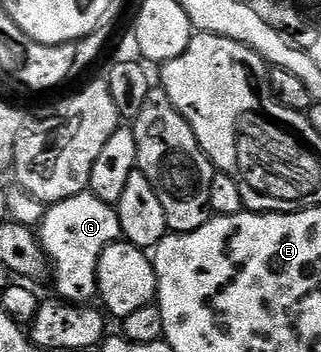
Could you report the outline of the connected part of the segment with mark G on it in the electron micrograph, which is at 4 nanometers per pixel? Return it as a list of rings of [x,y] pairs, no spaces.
[[[80,192],[46,207],[39,225],[39,239],[51,265],[56,295],[71,304],[88,305],[92,301],[89,299],[98,295],[97,267],[103,250],[122,239],[117,209],[100,200],[94,192]]]

